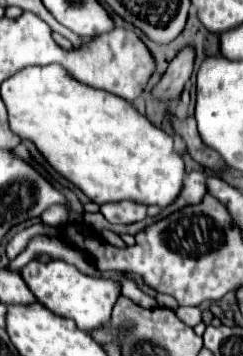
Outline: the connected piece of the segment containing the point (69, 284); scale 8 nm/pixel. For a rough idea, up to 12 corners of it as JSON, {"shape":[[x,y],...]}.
{"shape":[[61,259],[21,277],[39,303],[81,331],[107,325],[115,281]]}

